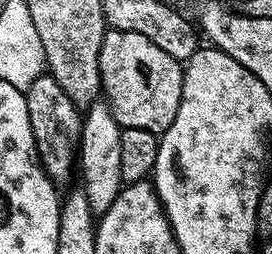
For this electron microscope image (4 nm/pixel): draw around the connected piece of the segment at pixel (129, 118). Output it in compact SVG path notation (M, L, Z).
M108 29L103 34L99 57L101 95L122 128L149 129L149 133L162 136L173 125L181 105L183 68L180 60L169 57L141 33Z

